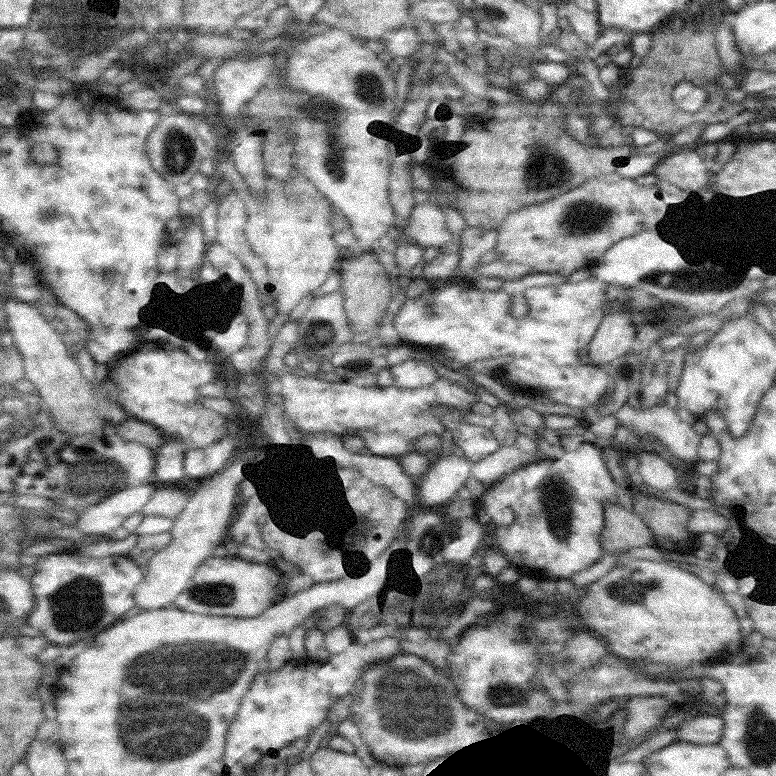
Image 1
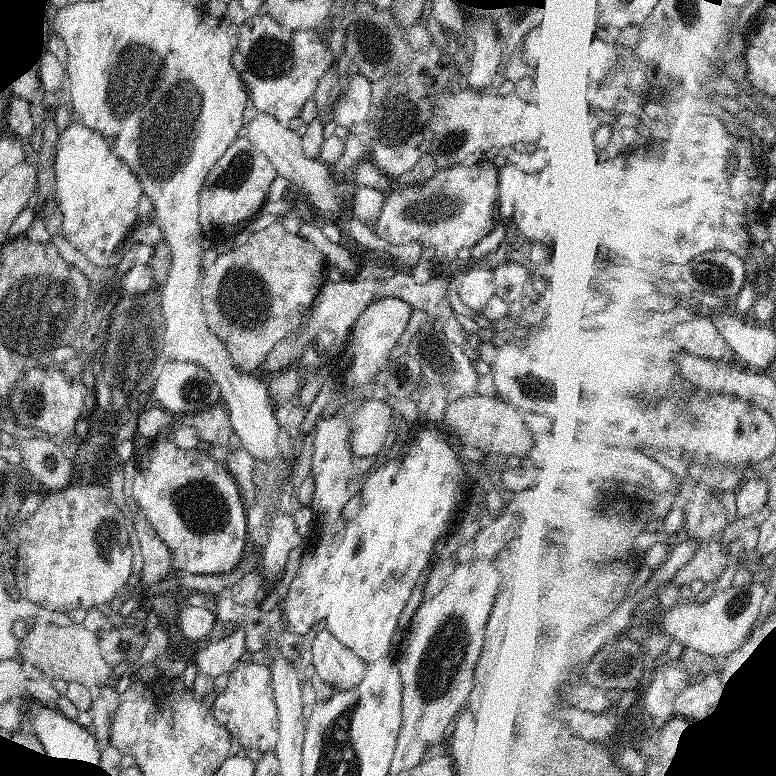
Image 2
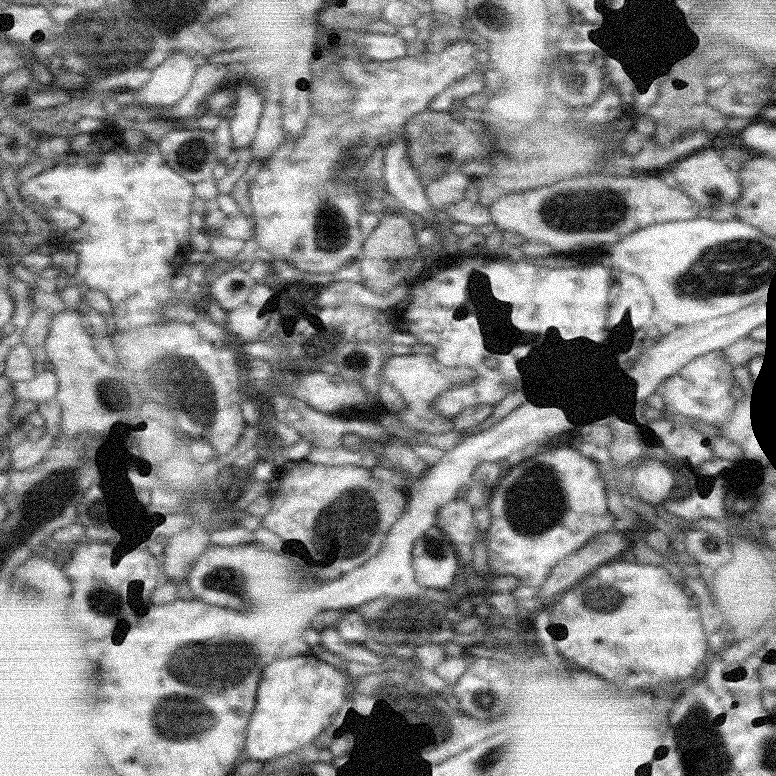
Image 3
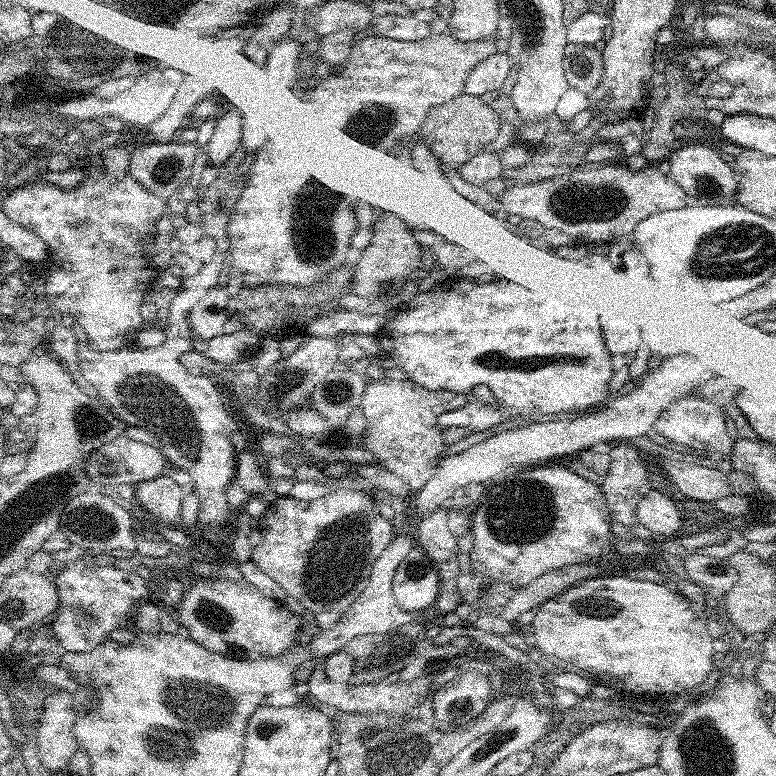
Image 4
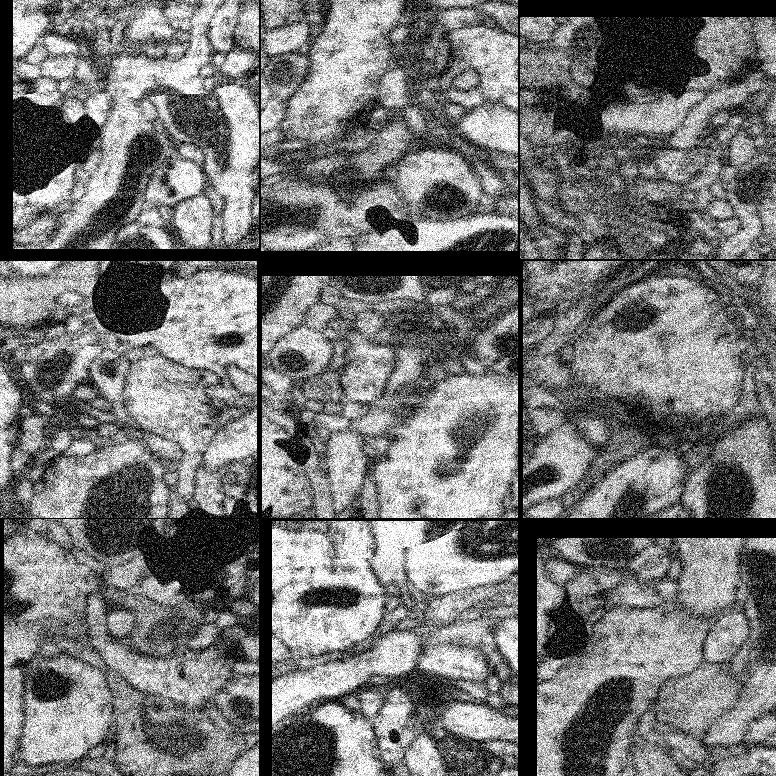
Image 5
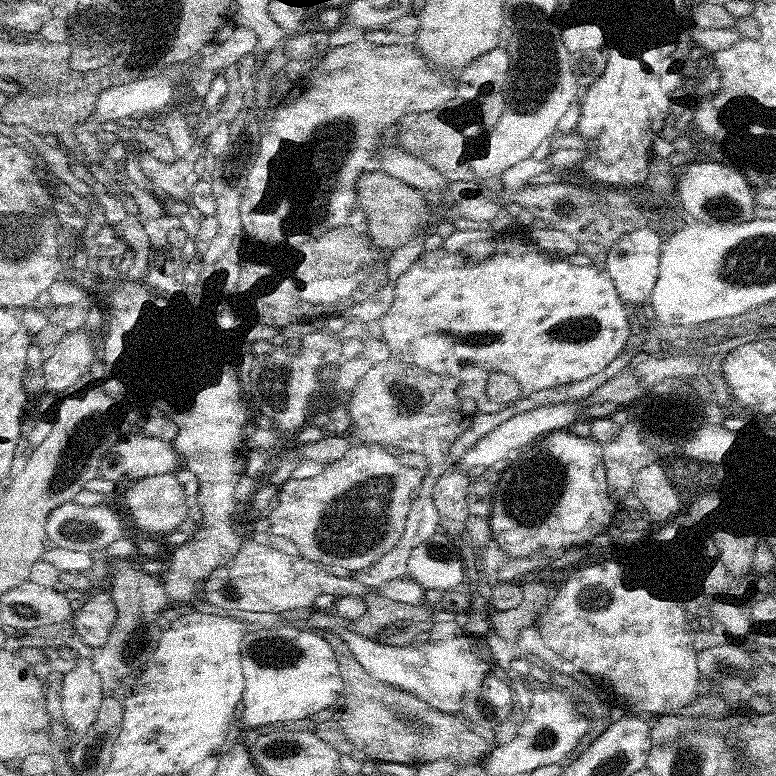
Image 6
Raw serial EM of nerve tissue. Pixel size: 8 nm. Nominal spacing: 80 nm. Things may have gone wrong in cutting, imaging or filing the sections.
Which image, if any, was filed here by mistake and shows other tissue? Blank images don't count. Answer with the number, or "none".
none

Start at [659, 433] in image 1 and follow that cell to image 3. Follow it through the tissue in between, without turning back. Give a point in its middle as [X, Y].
[691, 448]

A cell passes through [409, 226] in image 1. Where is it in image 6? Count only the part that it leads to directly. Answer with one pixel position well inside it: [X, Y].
[543, 86]

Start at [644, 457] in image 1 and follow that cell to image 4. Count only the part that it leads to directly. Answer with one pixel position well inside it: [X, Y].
[660, 515]

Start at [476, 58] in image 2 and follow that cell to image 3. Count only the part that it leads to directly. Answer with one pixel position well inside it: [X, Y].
[44, 388]

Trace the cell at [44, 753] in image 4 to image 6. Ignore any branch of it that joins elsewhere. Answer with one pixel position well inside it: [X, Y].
[83, 692]

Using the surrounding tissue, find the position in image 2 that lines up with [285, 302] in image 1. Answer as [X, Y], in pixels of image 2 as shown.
[487, 345]

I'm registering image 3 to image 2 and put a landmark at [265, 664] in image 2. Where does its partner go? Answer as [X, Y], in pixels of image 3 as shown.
[657, 387]

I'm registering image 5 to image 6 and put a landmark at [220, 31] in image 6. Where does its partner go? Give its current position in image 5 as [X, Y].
[738, 69]

